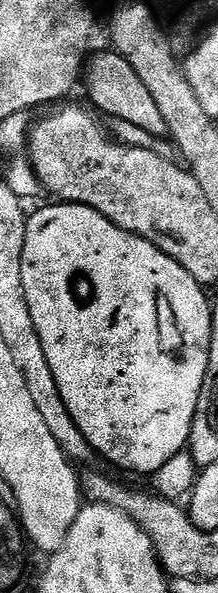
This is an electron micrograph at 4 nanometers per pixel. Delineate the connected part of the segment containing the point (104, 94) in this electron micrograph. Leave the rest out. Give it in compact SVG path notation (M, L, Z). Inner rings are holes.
M114 50L93 53L83 65L82 86L91 102L110 118L122 118L123 121L131 122L142 130L147 130L155 137L165 139L168 136L166 121L164 121L150 92L132 70L132 66Z

